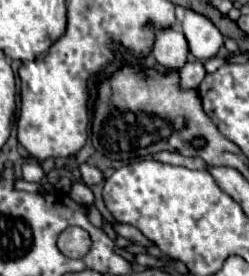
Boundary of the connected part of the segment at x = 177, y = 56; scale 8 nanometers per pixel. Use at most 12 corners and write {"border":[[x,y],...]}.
{"border":[[178,28],[156,34],[154,58],[168,72],[188,62],[188,42]]}

